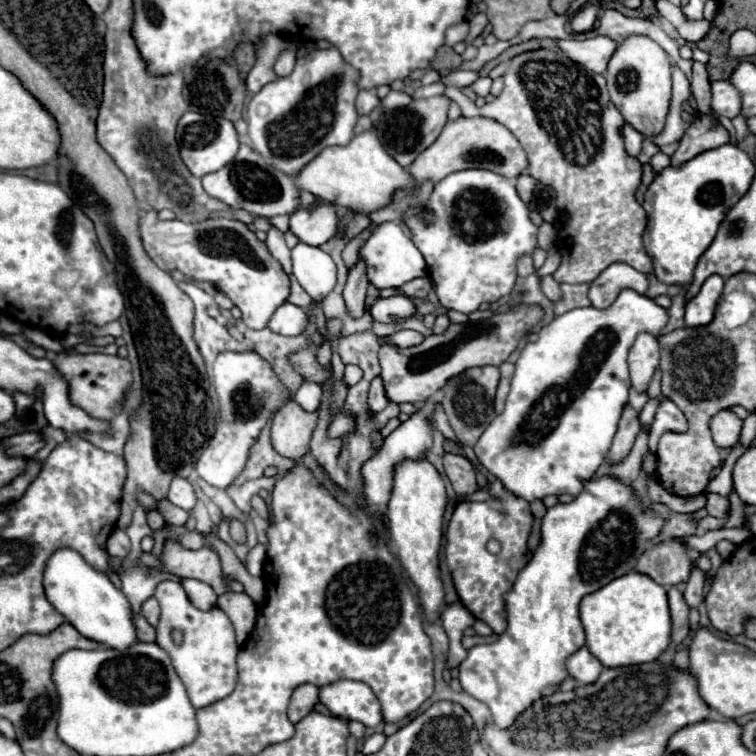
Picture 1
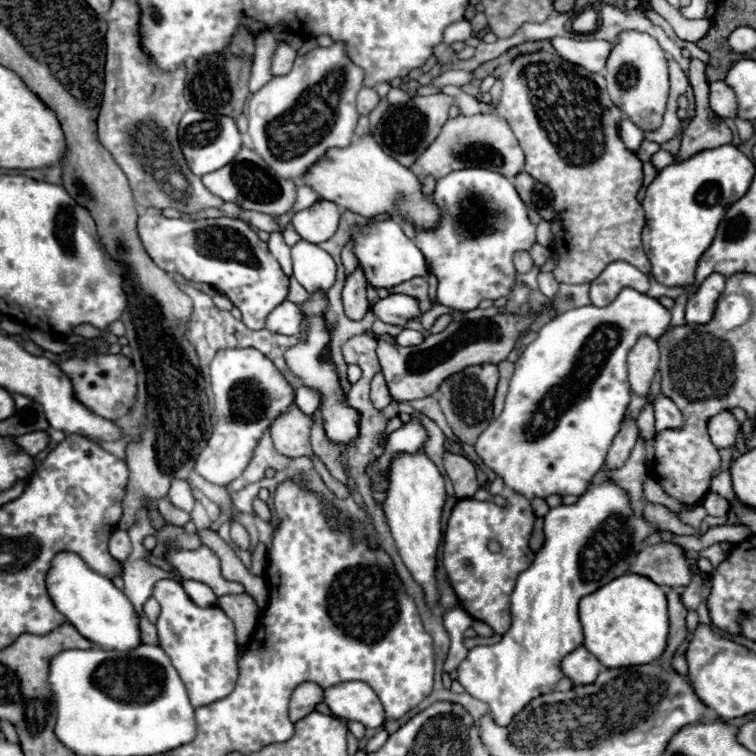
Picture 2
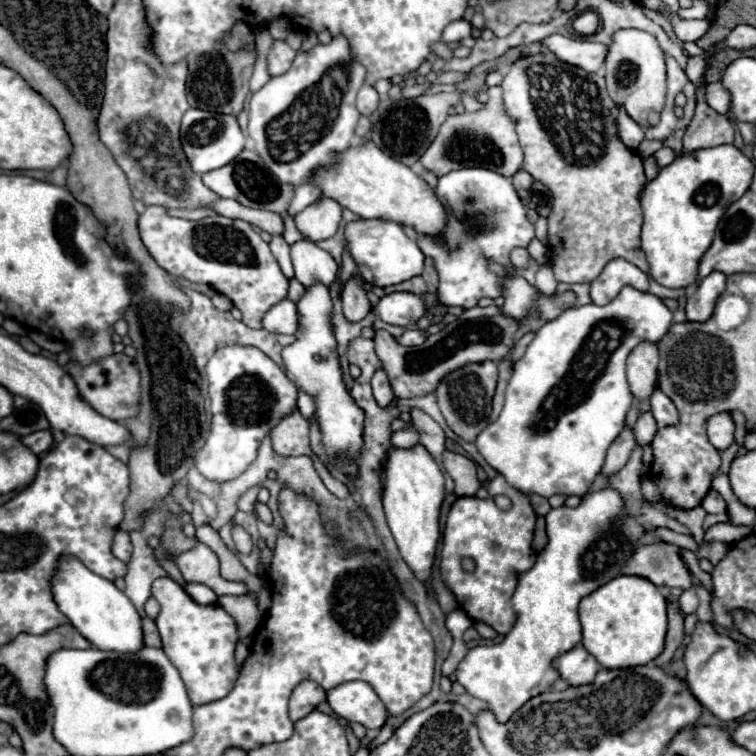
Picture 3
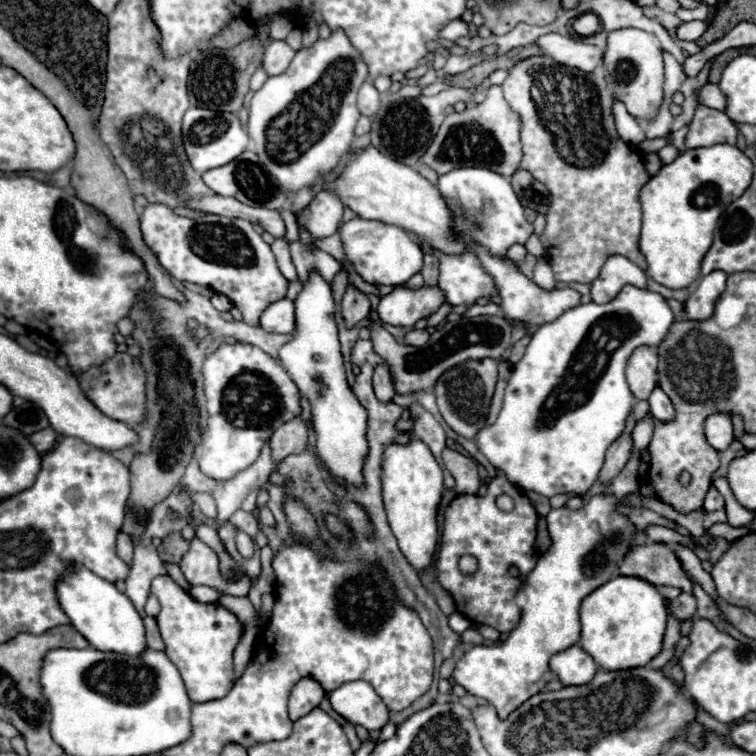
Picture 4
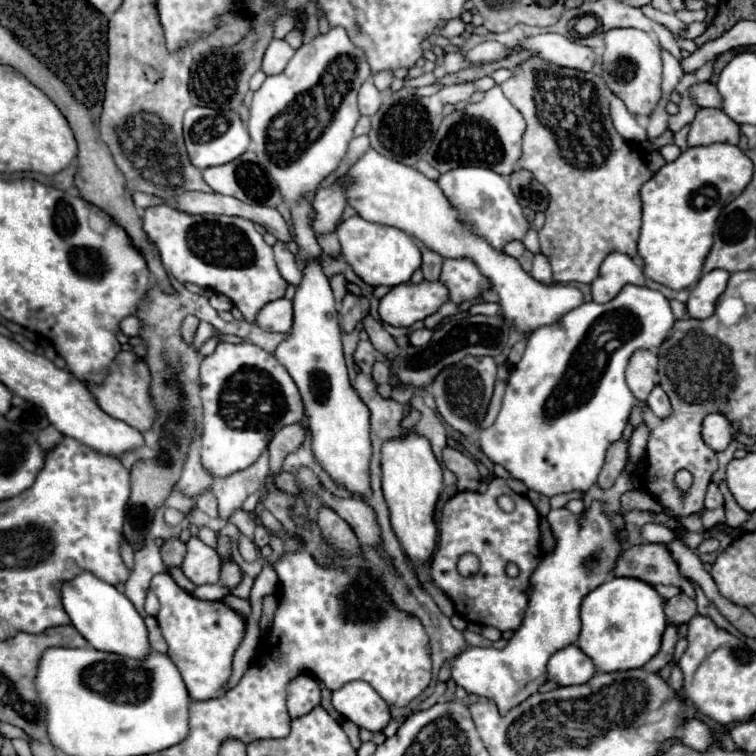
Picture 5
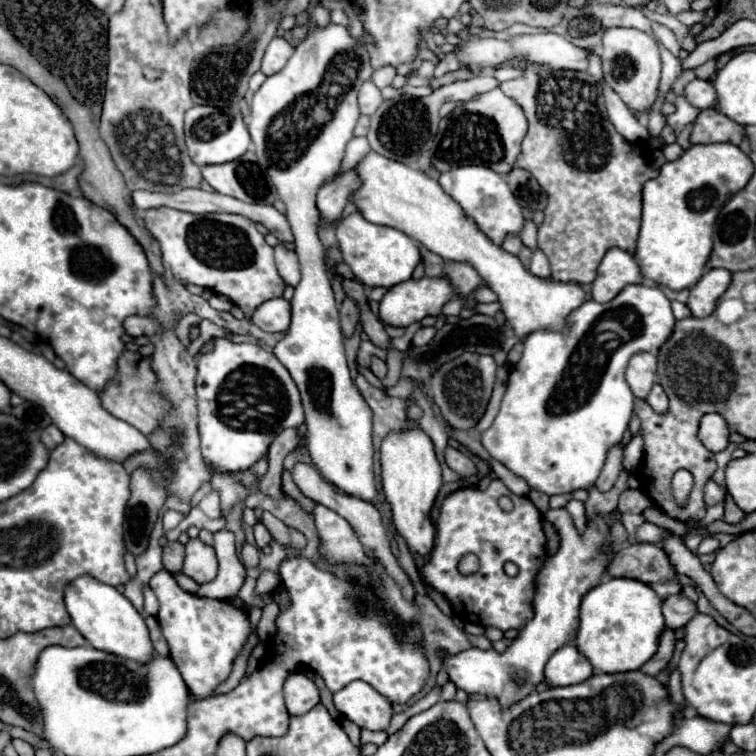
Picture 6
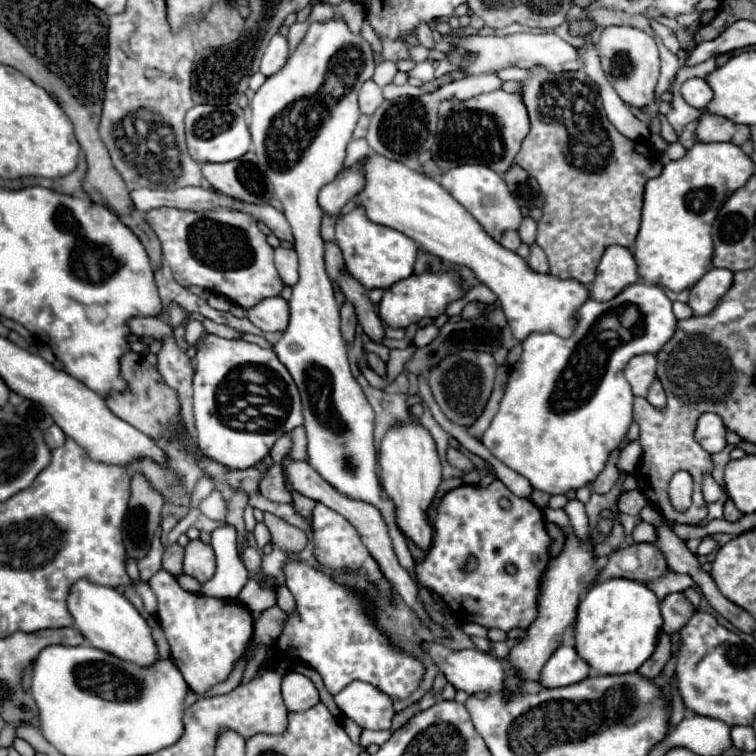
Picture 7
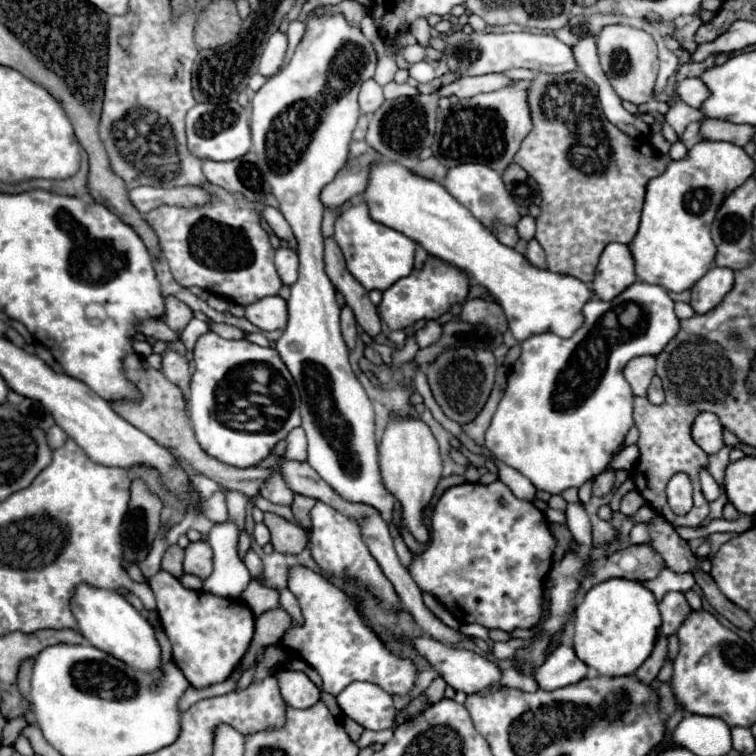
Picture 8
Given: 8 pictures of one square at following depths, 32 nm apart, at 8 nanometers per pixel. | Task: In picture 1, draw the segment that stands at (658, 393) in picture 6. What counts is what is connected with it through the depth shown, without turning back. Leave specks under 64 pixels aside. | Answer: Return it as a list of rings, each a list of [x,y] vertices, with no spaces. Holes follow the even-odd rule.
[[[662,400],[656,408],[656,418],[650,430],[650,440],[648,440],[648,454],[656,452],[658,438],[664,432],[684,432],[688,428],[686,416],[680,412],[680,408],[672,400]]]

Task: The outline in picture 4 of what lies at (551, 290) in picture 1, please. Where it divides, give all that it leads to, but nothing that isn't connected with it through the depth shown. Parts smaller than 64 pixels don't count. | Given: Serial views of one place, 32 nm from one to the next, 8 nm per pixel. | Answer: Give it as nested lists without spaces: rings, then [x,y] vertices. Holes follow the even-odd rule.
[[[538,258],[538,260],[536,260],[534,282],[536,282],[538,286],[542,286],[544,290],[552,290],[552,288],[556,286],[556,280],[554,280],[552,268],[550,268],[550,264],[546,262],[546,258]]]

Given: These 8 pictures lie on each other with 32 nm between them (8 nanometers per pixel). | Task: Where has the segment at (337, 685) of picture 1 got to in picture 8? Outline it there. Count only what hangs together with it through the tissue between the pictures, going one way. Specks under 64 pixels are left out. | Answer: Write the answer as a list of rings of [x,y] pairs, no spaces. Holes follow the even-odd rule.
[[[352,682],[336,698],[344,714],[368,730],[394,726],[396,708],[392,696],[372,682]]]

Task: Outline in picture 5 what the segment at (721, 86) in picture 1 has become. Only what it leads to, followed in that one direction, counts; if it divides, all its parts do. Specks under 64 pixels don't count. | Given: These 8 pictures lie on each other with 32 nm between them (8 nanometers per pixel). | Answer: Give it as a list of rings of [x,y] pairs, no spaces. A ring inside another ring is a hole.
[[[698,82],[690,86],[688,92],[690,92],[690,100],[700,108],[720,108],[722,106],[720,94],[712,82]]]

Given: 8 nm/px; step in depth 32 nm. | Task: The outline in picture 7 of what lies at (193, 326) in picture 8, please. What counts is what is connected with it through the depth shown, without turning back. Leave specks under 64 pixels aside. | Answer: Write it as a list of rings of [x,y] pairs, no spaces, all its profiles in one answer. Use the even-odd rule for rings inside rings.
[[[190,320],[188,326],[186,326],[186,334],[184,334],[188,346],[194,346],[194,344],[198,342],[198,338],[204,335],[204,332],[206,332],[206,330],[204,330],[202,322],[198,322],[198,320]]]

